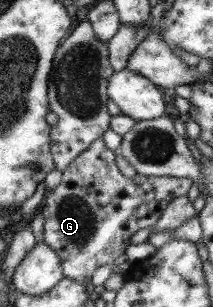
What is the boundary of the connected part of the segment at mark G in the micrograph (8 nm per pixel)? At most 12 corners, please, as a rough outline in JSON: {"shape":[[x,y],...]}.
{"shape":[[101,138],[45,189],[42,242],[90,281],[187,178],[125,178]]}

